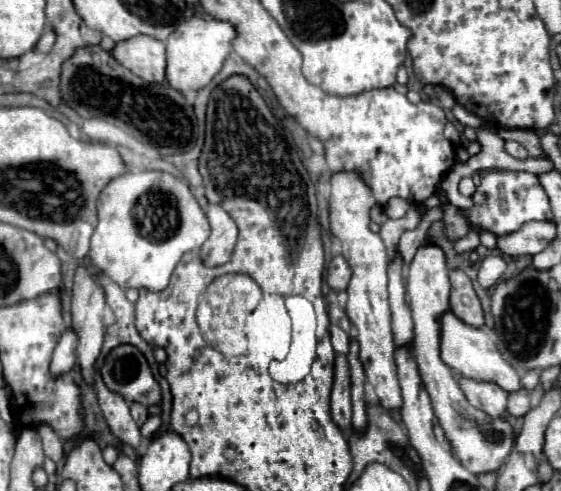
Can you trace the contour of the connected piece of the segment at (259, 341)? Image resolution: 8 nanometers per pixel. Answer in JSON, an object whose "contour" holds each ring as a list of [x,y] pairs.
{"contour":[[[262,291],[258,307],[244,323],[244,355],[260,357],[266,367],[270,367],[270,361],[286,359],[292,345],[292,323],[284,307],[284,297],[288,295]]]}

